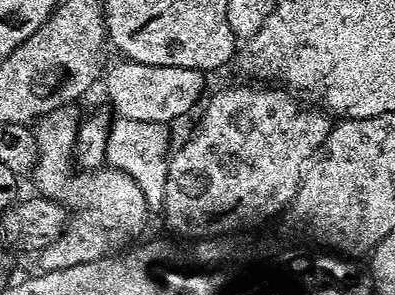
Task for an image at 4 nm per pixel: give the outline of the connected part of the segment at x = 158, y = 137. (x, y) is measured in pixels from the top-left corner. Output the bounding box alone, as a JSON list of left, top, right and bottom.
[104,116,168,211]

